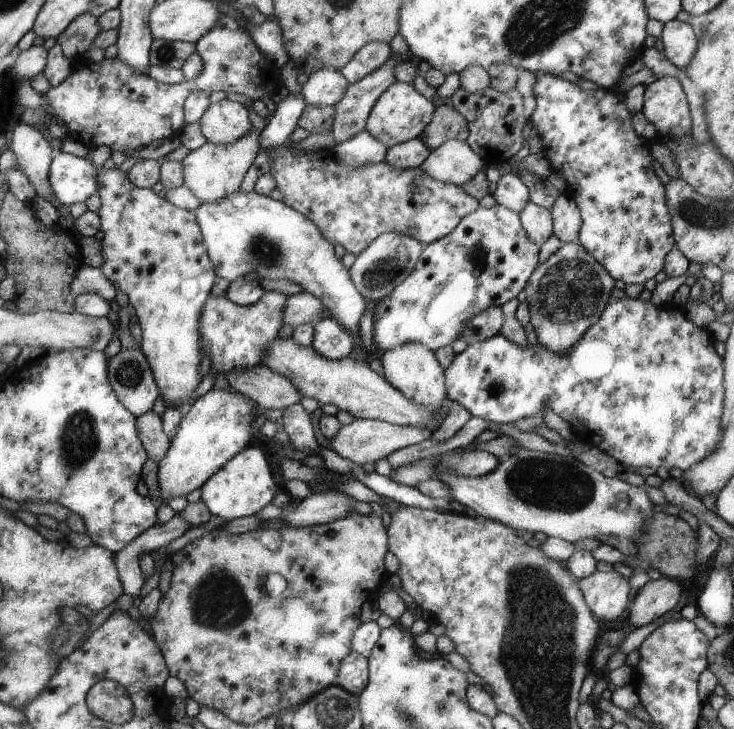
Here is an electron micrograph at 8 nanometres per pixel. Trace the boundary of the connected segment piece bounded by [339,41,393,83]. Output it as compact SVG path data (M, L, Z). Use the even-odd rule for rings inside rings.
M369 42L353 57L353 60L344 69L339 71L342 72L349 83L358 82L370 72L374 72L376 68L380 68L390 58L392 52L390 43Z

